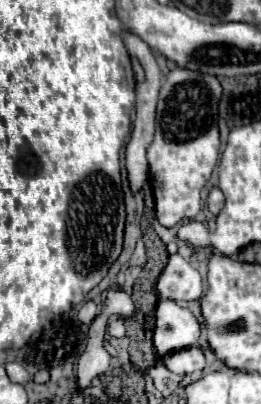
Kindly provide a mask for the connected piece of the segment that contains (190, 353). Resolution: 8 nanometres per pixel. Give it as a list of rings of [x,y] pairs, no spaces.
[[[190,346],[190,348],[180,348],[180,350],[164,354],[162,362],[170,372],[184,376],[184,374],[204,370],[206,358],[204,358],[204,350],[200,346]]]

